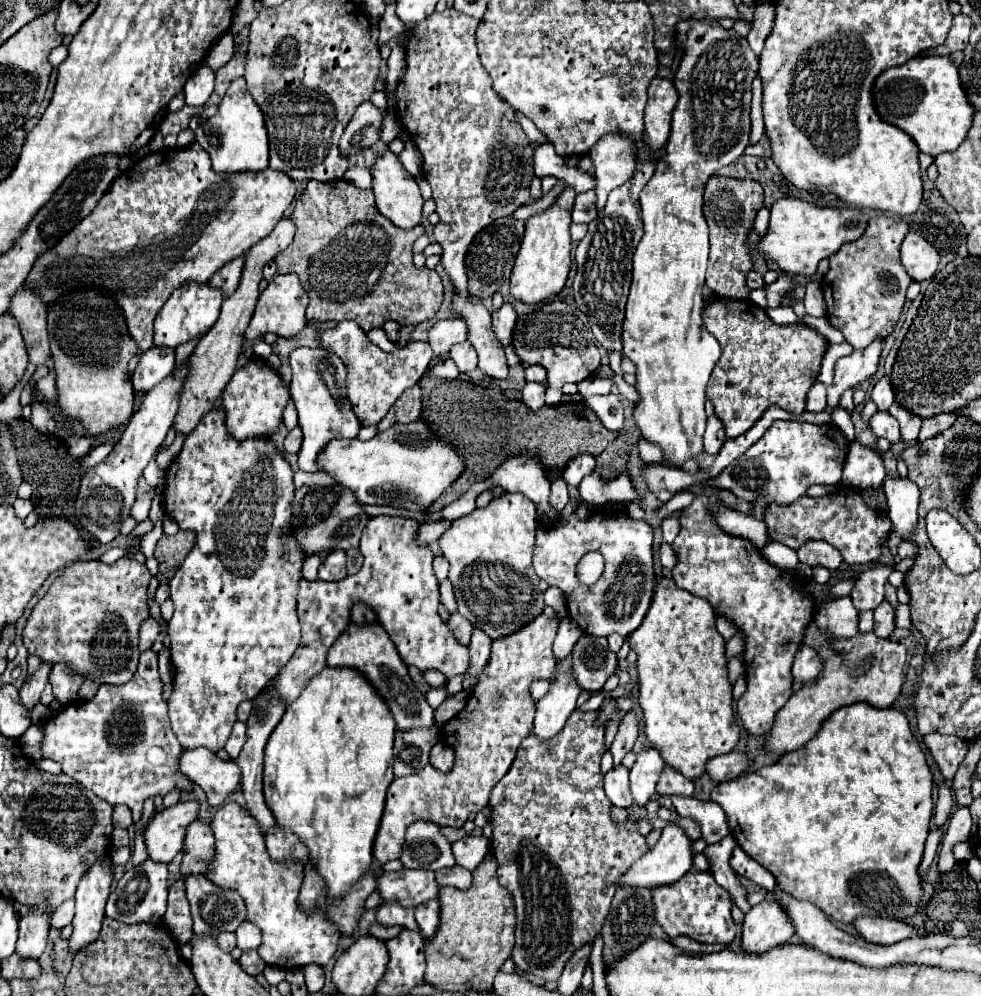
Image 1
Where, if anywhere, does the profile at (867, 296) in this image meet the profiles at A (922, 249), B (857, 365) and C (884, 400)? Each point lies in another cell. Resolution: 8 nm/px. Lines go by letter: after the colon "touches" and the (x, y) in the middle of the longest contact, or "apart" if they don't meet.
A: touches (900, 258)
B: touches (870, 342)
C: apart

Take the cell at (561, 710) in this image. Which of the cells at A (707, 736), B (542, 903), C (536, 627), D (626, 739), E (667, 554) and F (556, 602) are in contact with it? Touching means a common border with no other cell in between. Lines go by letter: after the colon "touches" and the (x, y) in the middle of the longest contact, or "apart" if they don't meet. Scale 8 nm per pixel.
A: apart
B: touches (556, 734)
C: touches (534, 715)
D: apart
E: apart
F: apart

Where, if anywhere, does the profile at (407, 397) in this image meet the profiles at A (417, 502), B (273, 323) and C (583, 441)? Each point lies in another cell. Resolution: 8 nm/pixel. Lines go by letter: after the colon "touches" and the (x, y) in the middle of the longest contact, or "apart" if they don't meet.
A: touches (399, 423)
B: apart
C: touches (422, 399)

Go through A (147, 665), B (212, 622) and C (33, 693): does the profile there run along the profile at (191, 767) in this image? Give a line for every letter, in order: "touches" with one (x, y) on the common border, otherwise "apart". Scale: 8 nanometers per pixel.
A: touches (182, 772)
B: touches (201, 746)
C: apart

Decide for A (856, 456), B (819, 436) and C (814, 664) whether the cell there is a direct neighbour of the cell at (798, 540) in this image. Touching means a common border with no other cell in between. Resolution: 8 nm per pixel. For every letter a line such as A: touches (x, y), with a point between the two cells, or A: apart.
A: touches (852, 487)
B: touches (787, 504)
C: apart

